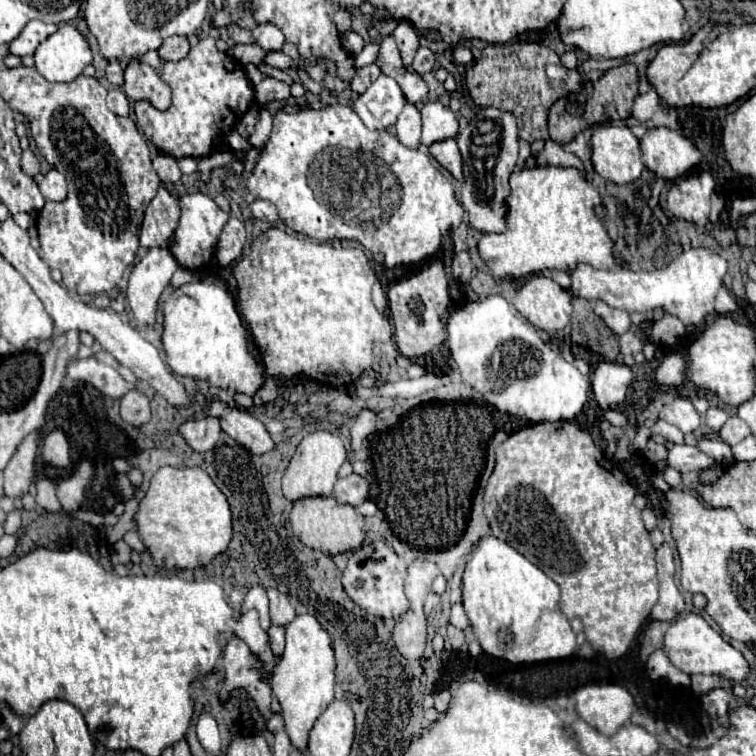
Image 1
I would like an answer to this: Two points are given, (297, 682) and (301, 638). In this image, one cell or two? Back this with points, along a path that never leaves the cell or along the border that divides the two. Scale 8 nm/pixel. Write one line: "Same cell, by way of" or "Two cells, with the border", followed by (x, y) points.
Same cell, by way of (311, 655)

